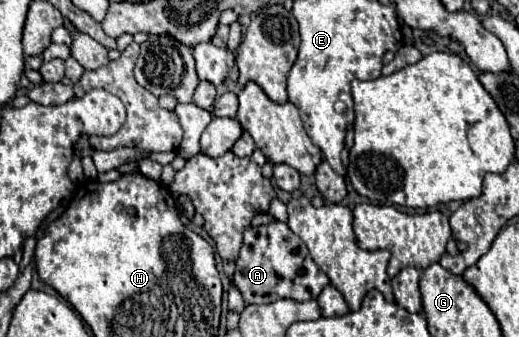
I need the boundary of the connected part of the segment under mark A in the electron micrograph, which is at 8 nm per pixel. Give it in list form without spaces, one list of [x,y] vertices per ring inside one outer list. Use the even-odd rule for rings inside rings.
[[[279,220],[265,226],[247,228],[247,232],[243,234],[241,254],[235,264],[237,270],[233,282],[243,294],[245,304],[269,304],[281,298],[305,302],[317,298],[329,284],[327,274],[313,262],[303,240],[299,240],[299,236],[293,234],[285,222]]]

